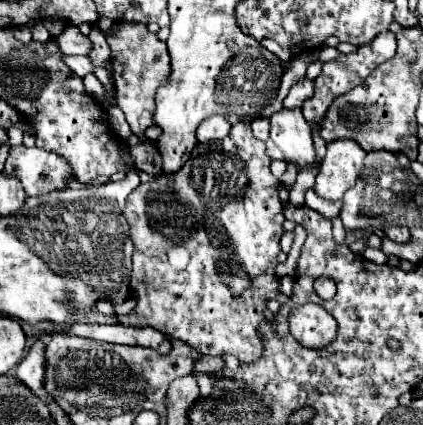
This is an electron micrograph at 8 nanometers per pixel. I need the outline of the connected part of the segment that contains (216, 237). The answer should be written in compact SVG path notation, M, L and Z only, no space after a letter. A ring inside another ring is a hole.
M238 122L228 136L228 152L214 144L210 148L202 144L180 172L156 176L152 182L140 184L128 196L124 214L134 242L130 290L132 296L138 298L138 304L128 316L118 316L120 324L152 326L210 356L232 354L240 362L254 362L262 356L258 324L264 320L266 298L276 298L280 294L274 266L278 264L276 256L280 252L282 224L286 220L282 214L280 182L270 172L270 162L266 144L252 134L250 122ZM234 268L246 272L250 278L250 286L240 294L230 288Z

